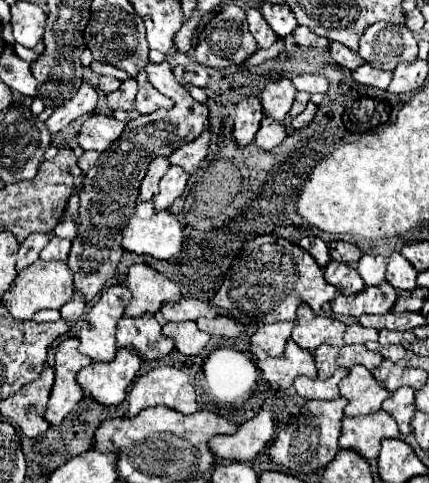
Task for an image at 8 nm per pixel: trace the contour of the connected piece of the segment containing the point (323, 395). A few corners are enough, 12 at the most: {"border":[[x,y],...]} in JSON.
{"border":[[347,368],[327,380],[299,376],[293,386],[307,400],[339,398]]}

